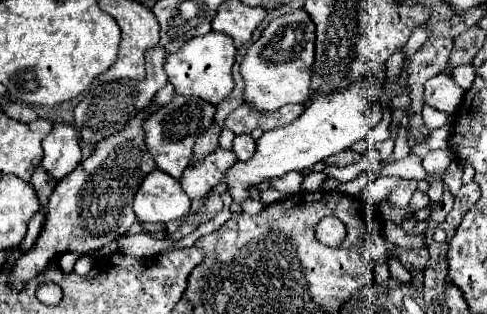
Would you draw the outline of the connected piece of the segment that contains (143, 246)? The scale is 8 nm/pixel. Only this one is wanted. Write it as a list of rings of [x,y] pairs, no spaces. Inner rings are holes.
[[[146,233],[124,236],[119,241],[119,252],[135,258],[152,257],[170,250],[175,242],[164,238],[158,240]]]

